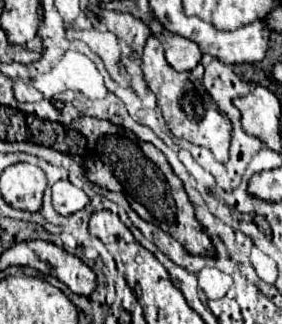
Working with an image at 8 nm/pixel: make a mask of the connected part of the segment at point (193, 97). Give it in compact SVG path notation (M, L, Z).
M150 36L146 40L144 46L144 54L142 54L142 70L144 70L144 78L148 88L156 94L158 106L162 110L162 116L170 128L170 132L176 138L184 138L190 140L198 146L204 146L208 150L214 152L216 160L220 162L228 162L228 148L230 148L230 132L232 132L232 124L228 120L228 116L224 116L222 112L218 112L216 104L212 104L212 100L204 94L200 80L202 80L202 66L198 66L196 70L190 72L176 72L164 58L164 48L160 44L158 38Z

